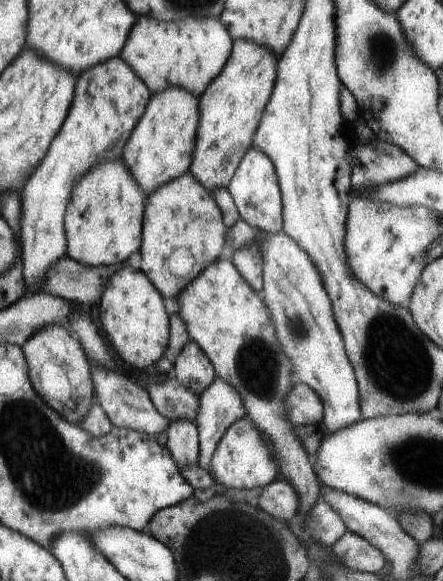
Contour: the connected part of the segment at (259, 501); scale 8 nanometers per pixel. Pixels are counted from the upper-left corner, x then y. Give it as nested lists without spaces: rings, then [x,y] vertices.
[[[276,479],[263,487],[253,505],[268,515],[287,522],[287,519],[298,513],[298,493],[288,481]]]

